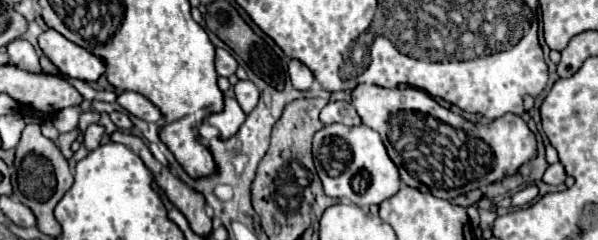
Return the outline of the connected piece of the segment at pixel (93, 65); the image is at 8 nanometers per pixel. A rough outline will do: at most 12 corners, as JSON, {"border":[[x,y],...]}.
{"border":[[52,28],[38,44],[70,78],[96,82],[106,72],[102,58]]}

